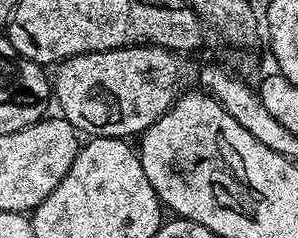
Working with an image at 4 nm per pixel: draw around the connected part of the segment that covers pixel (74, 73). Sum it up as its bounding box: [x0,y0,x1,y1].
[51,45,182,140]

